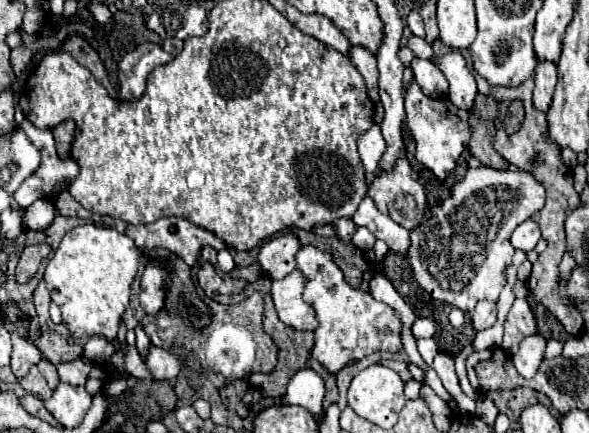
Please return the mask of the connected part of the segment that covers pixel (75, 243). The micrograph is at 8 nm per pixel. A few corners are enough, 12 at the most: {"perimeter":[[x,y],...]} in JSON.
{"perimeter":[[68,231],[44,271],[72,337],[116,333],[138,247]]}

